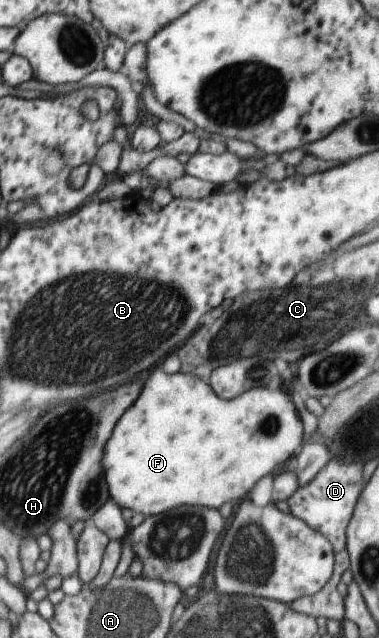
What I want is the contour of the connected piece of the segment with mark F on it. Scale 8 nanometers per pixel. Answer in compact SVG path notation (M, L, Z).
M155 368L145 379L142 394L140 394L138 400L116 422L114 432L110 434L110 438L108 438L106 446L104 446L106 450L104 450L104 458L102 458L102 472L104 472L104 480L106 480L109 487L109 496L114 502L121 508L130 508L133 512L144 514L146 519L149 516L166 513L170 509L176 509L184 504L194 504L194 506L198 504L198 506L220 508L228 500L242 498L262 476L270 474L278 464L282 464L284 460L288 460L292 456L292 452L302 444L302 432L304 432L304 426L302 426L300 414L298 414L292 398L280 387L258 386L258 388L250 388L250 390L246 390L246 392L229 401L219 396L213 390L213 387L200 377L180 371L168 374L162 368Z

